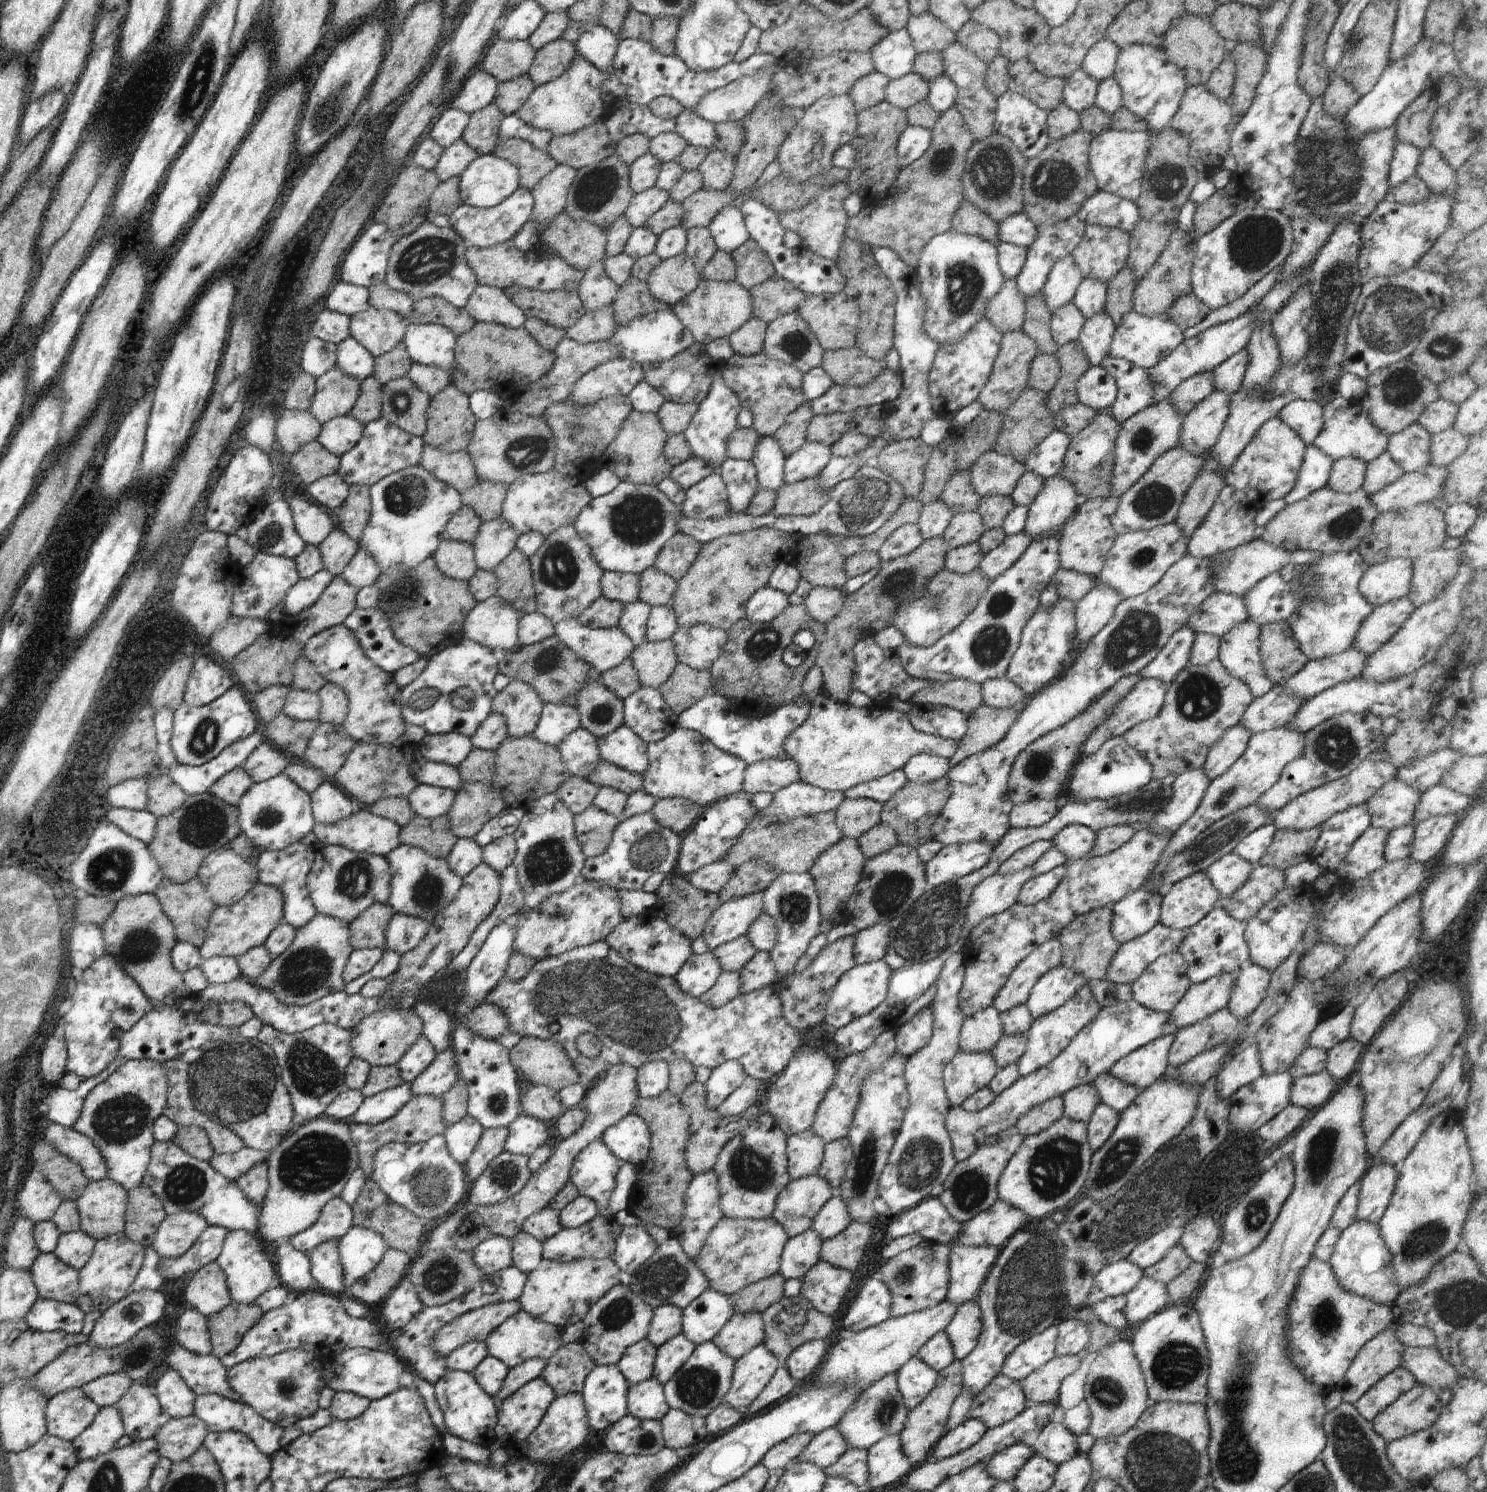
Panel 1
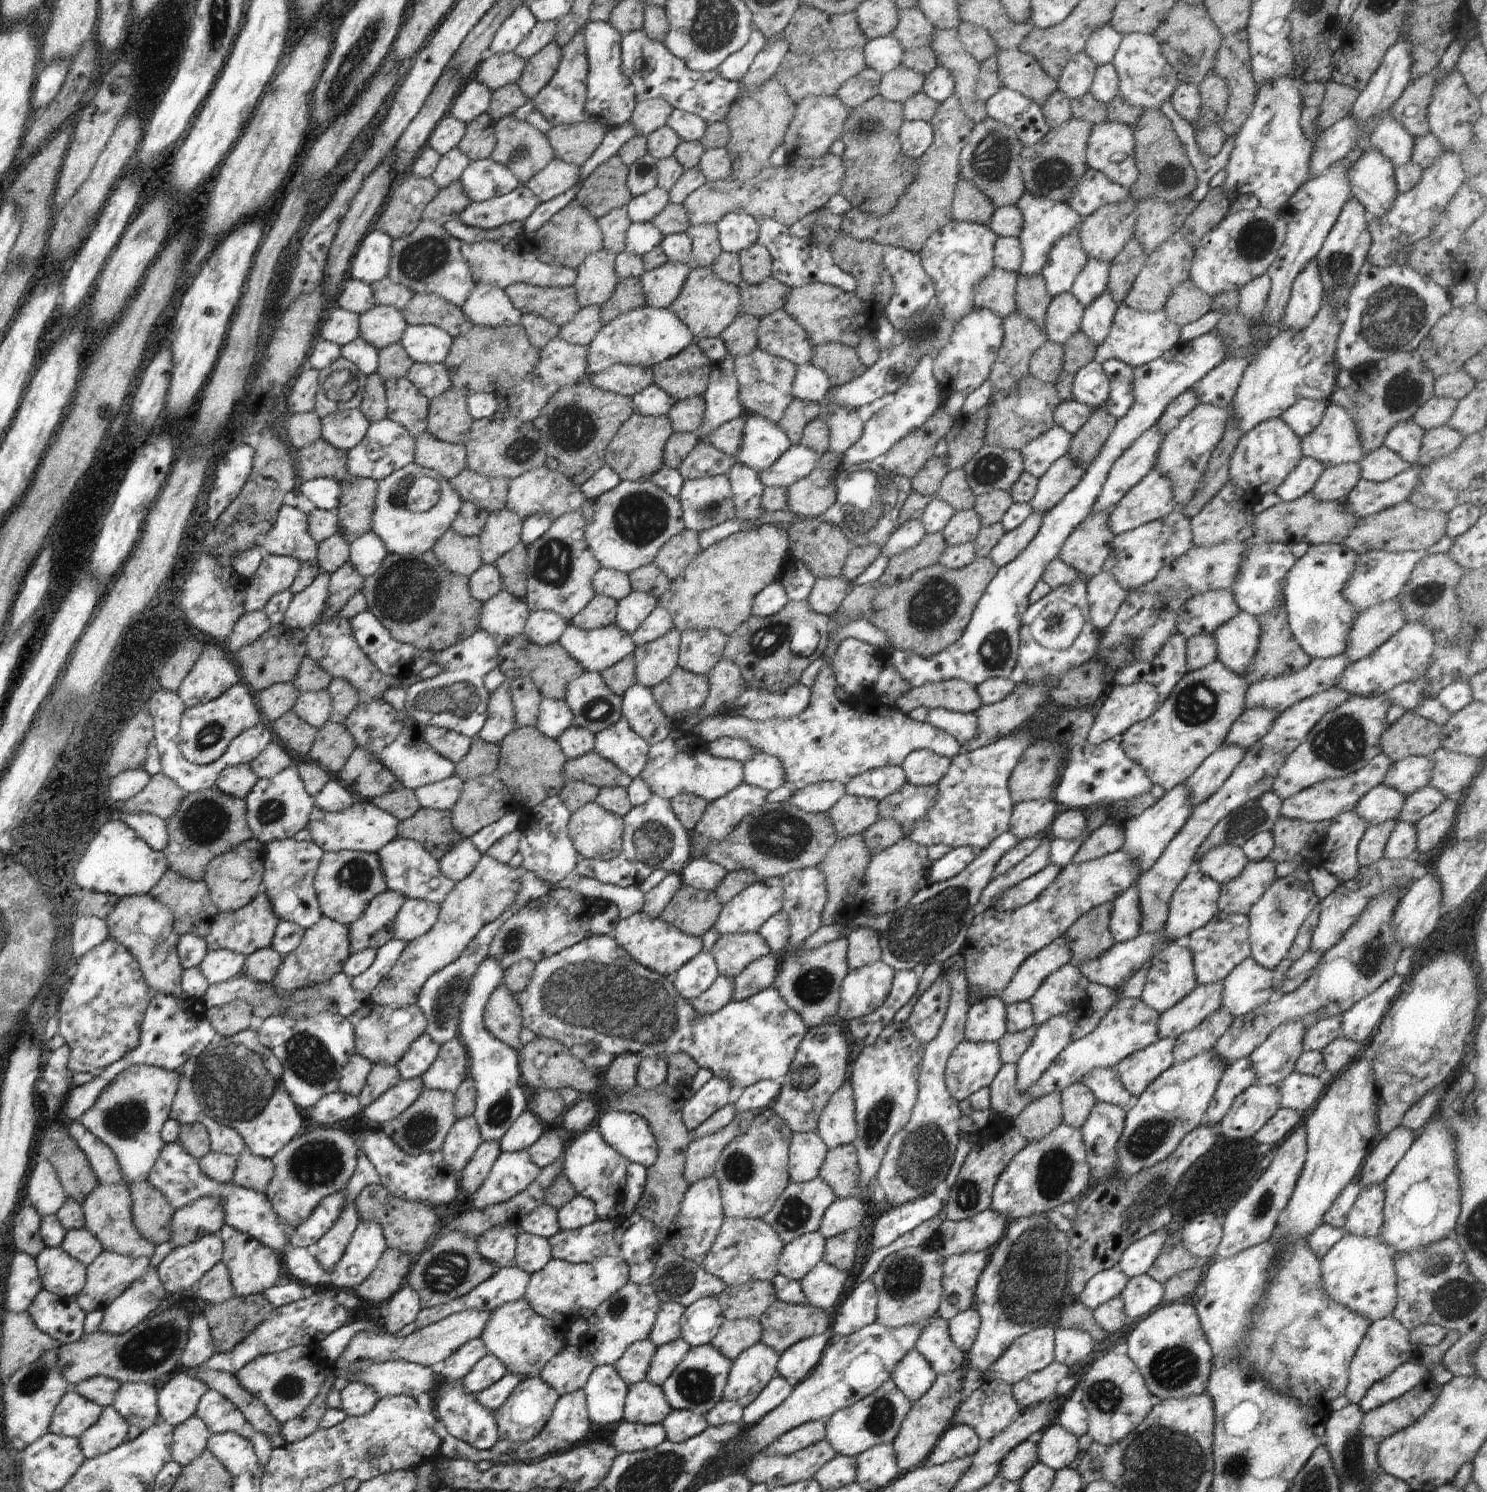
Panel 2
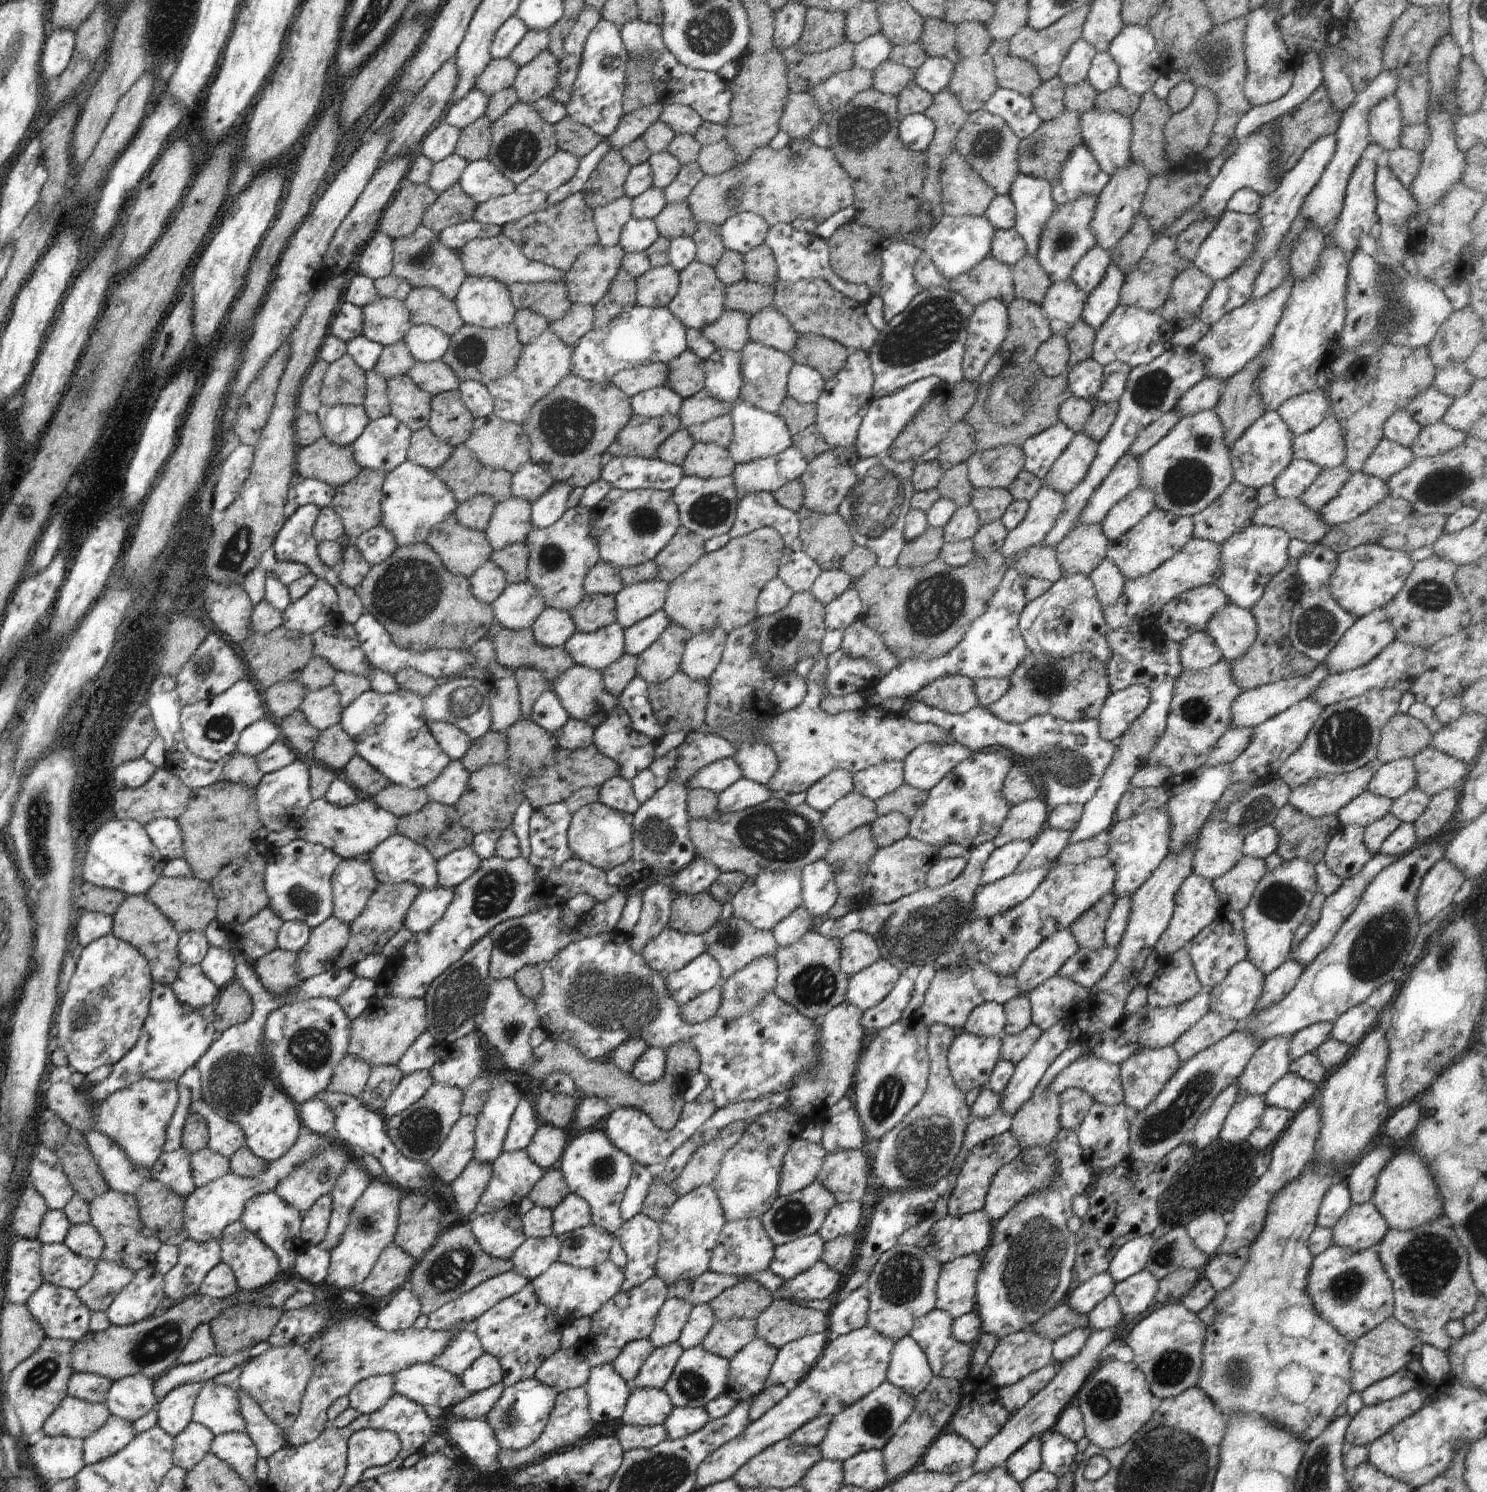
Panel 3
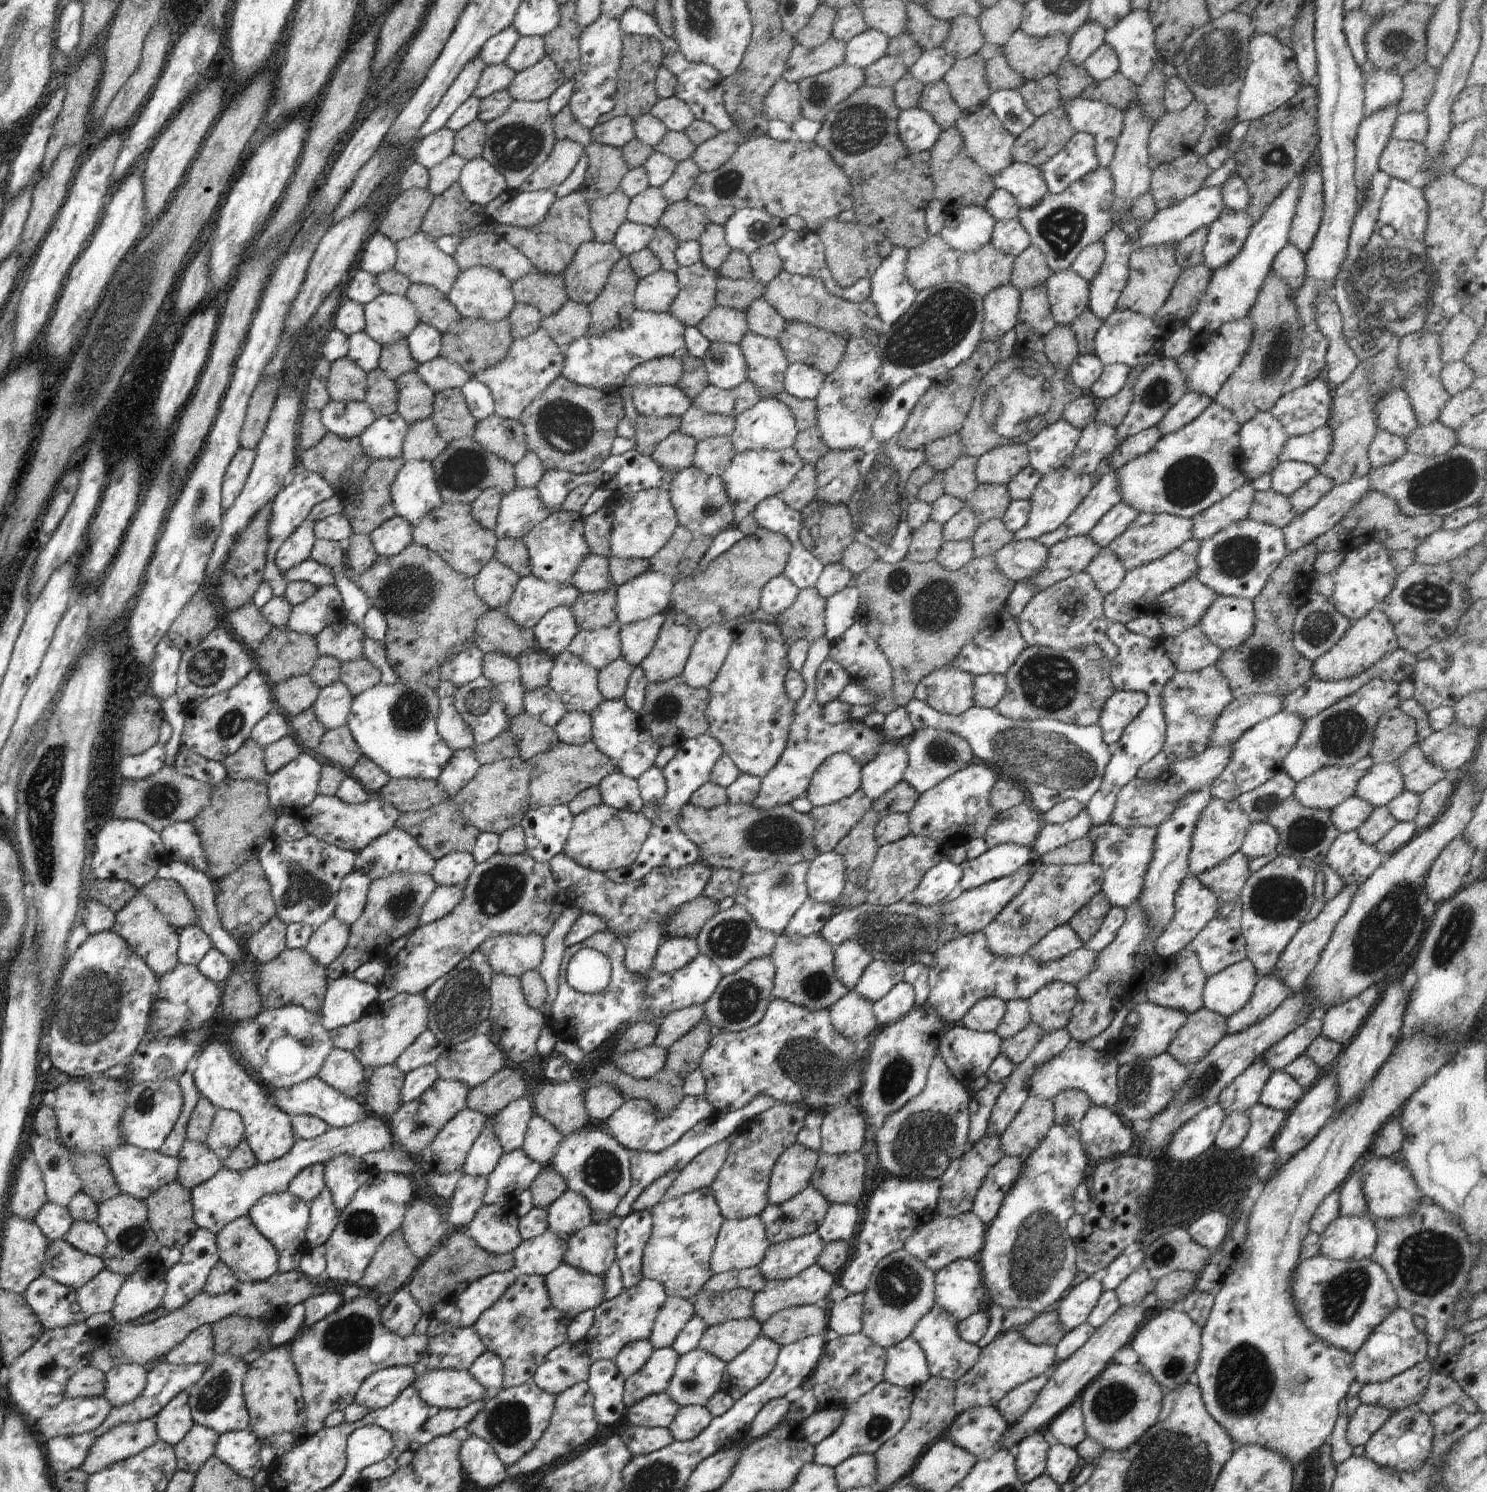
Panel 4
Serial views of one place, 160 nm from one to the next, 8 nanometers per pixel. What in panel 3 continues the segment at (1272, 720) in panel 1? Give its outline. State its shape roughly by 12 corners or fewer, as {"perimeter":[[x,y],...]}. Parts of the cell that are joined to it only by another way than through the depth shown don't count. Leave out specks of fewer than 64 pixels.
{"perimeter":[[1228,729],[1214,744],[1204,765],[1236,760],[1254,729]]}

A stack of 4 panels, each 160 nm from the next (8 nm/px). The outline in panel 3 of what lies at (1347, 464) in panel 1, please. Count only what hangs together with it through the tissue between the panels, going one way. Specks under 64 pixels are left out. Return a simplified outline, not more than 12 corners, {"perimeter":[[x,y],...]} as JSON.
{"perimeter":[[1344,464],[1321,469],[1299,496],[1318,512],[1336,498],[1352,473]]}

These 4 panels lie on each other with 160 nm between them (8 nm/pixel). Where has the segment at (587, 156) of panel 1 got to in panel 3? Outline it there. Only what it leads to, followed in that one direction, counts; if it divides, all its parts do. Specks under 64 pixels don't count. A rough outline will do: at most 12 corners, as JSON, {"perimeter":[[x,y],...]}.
{"perimeter":[[566,115],[553,125],[557,148],[588,154],[605,138]]}

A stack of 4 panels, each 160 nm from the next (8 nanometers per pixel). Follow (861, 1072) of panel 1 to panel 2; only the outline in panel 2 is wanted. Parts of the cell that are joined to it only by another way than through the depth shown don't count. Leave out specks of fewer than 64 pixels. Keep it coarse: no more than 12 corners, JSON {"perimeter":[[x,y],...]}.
{"perimeter":[[850,1076],[834,1092],[816,1132],[827,1149],[854,1143]]}

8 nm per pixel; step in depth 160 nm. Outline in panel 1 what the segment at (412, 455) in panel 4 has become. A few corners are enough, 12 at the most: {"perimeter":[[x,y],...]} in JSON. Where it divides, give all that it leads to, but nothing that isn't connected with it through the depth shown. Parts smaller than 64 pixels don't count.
{"perimeter":[[424,443],[419,465],[460,494],[478,482],[467,450]]}

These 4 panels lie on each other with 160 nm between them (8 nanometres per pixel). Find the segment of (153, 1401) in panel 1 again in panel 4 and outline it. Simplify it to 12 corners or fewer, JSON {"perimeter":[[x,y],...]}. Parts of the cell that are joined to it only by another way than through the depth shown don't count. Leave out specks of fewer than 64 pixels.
{"perimeter":[[123,1364],[105,1374],[103,1396],[128,1404],[146,1386],[146,1370]]}

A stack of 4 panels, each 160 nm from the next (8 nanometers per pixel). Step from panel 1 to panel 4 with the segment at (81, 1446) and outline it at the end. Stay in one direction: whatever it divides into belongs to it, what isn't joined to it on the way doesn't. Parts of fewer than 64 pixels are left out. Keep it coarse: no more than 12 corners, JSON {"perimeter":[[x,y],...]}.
{"perimeter":[[151,1420],[119,1424],[95,1440],[89,1475],[158,1440]]}

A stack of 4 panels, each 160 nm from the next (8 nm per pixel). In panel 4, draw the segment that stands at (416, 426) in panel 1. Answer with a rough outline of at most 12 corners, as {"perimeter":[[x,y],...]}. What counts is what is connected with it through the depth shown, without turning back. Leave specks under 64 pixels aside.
{"perimeter":[[414,371],[395,380],[397,413],[430,419],[435,392]]}

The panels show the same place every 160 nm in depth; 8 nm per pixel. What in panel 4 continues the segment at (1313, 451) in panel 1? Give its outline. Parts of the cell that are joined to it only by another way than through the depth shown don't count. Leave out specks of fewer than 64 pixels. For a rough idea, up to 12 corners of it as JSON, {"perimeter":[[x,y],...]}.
{"perimeter":[[1284,461],[1270,473],[1271,489],[1289,497],[1319,472]]}

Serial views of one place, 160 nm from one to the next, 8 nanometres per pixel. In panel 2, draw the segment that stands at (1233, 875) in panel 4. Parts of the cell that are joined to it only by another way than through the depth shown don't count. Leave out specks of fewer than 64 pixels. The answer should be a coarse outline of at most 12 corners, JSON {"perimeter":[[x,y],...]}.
{"perimeter":[[1249,861],[1220,885],[1219,911],[1247,916],[1276,879],[1272,861]]}

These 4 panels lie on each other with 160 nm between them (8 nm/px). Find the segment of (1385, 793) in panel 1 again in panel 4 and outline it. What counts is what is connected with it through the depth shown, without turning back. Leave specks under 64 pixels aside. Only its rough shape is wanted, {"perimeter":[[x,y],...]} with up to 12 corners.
{"perimeter":[[1352,796],[1331,811],[1332,824],[1347,833],[1366,822],[1374,807]]}

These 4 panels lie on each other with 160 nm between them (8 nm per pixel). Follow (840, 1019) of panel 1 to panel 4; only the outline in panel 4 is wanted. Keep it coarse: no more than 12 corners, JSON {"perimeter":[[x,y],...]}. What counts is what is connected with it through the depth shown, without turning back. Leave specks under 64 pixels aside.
{"perimeter":[[872,959],[853,989],[875,1003],[904,981],[902,963]]}

